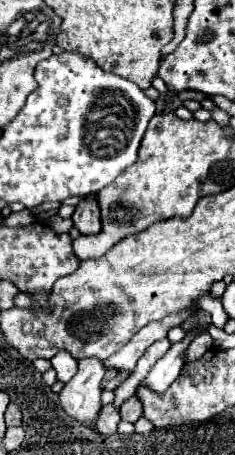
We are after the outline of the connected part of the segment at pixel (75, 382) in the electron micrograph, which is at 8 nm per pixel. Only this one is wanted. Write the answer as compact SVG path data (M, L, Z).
M96 358L80 360L78 362L78 374L60 392L60 406L64 408L64 412L68 412L70 418L80 420L82 426L92 428L94 432L96 432L94 420L98 418L98 414L102 410L102 400L100 400L100 394L102 394L100 382L102 382L102 378L104 378L104 364L100 360L96 360Z

